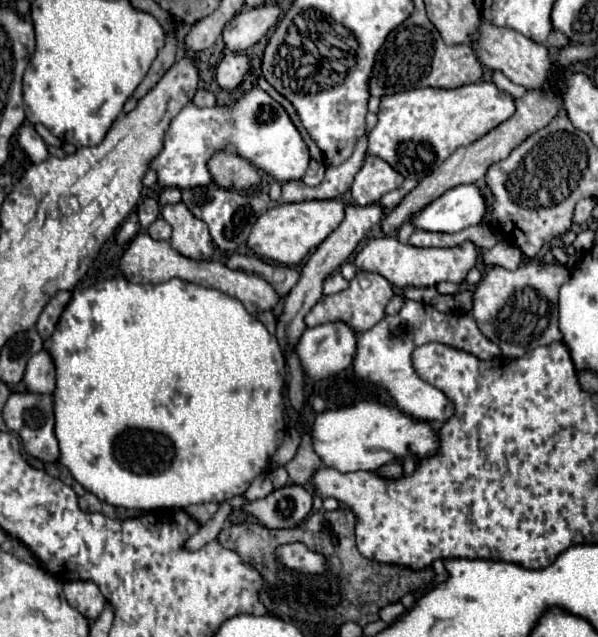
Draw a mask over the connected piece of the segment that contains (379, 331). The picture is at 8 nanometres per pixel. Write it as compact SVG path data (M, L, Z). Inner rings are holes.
M407 300L403 308L395 316L385 316L379 324L375 324L371 330L357 336L357 350L353 358L353 372L359 378L367 378L369 382L377 384L379 388L387 390L393 404L409 418L419 422L431 422L431 424L443 424L449 418L449 400L437 392L437 388L425 384L415 372L411 364L411 352L417 346L423 346L427 342L443 342L447 346L465 350L481 360L491 360L493 356L499 356L501 350L497 344L487 340L481 330L477 328L471 314L457 314L457 312L437 312L429 304Z

